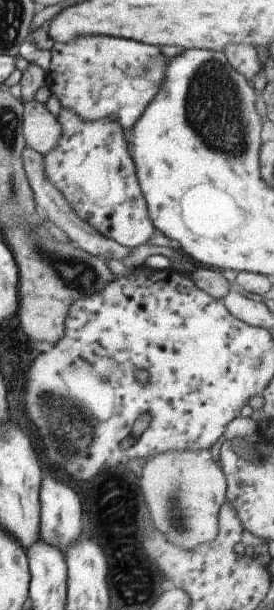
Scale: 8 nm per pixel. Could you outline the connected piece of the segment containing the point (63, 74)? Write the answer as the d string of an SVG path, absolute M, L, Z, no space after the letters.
M85 35L71 43L55 43L50 49L51 63L48 70L47 86L59 99L61 107L75 111L83 121L97 121L103 117L113 117L126 137L131 127L139 121L145 107L157 95L163 85L168 57L161 53L158 46L107 35Z

